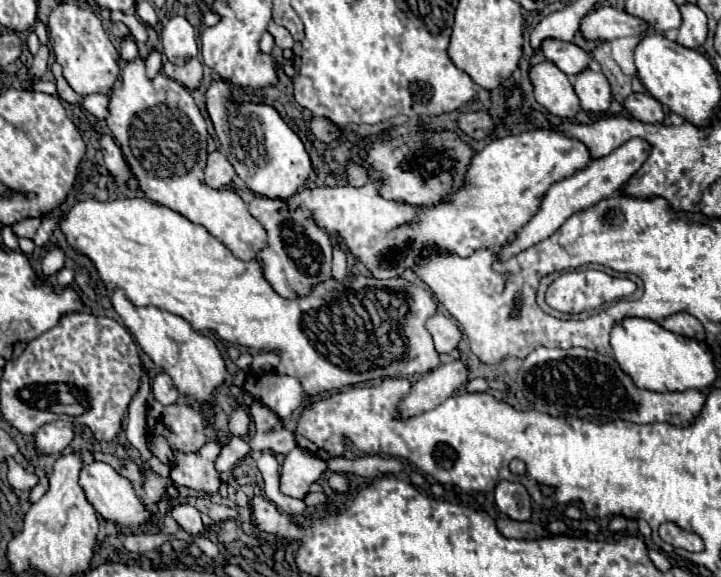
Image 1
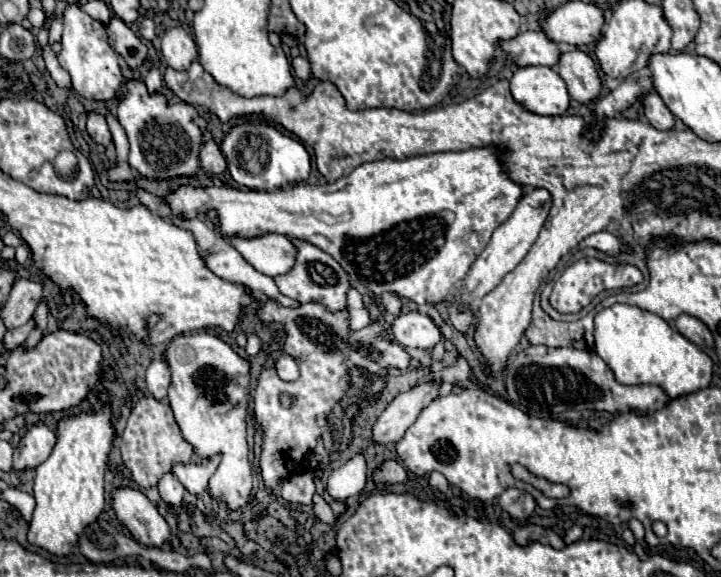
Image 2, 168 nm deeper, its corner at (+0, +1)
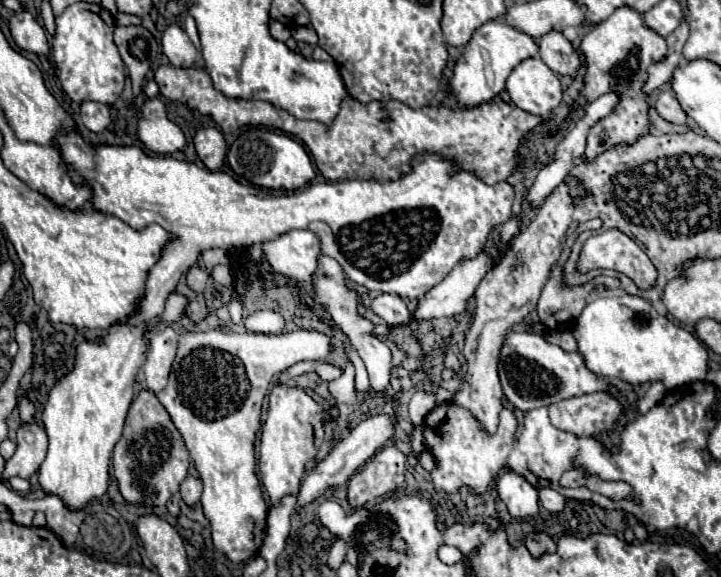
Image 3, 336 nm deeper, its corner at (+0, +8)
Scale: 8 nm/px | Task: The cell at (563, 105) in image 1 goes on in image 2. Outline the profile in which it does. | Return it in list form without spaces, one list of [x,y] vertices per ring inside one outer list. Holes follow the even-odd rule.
[[[525,66],[511,78],[515,102],[533,114],[561,116],[569,108],[569,92],[563,78],[547,66]]]

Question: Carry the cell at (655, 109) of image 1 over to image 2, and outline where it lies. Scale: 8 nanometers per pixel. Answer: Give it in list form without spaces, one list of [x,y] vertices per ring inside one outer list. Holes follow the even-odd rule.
[[[651,92],[643,98],[643,108],[645,108],[645,118],[653,128],[671,130],[675,126],[675,116],[671,114],[671,110],[665,106],[665,102],[657,92]]]

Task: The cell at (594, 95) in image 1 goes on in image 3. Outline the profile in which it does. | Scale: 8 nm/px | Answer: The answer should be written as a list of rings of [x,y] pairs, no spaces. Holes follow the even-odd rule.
[[[551,31],[539,39],[539,57],[555,73],[575,77],[581,67],[581,57],[563,33]]]

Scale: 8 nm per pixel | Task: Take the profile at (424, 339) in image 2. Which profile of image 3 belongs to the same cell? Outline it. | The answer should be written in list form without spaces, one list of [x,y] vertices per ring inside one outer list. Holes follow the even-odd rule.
[[[379,295],[377,299],[373,299],[371,307],[389,325],[407,327],[411,323],[411,311],[397,295]]]

